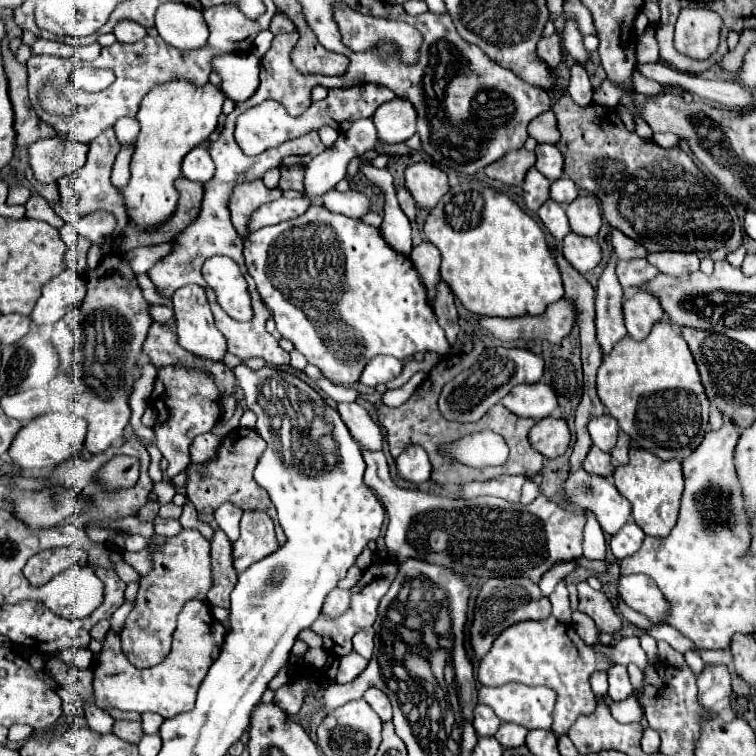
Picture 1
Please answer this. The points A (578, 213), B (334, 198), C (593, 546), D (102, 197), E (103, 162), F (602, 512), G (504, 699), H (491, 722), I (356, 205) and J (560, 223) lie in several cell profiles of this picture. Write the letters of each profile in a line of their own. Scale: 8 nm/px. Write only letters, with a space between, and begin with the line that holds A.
A
B I
C
D E
F
G
H
J

